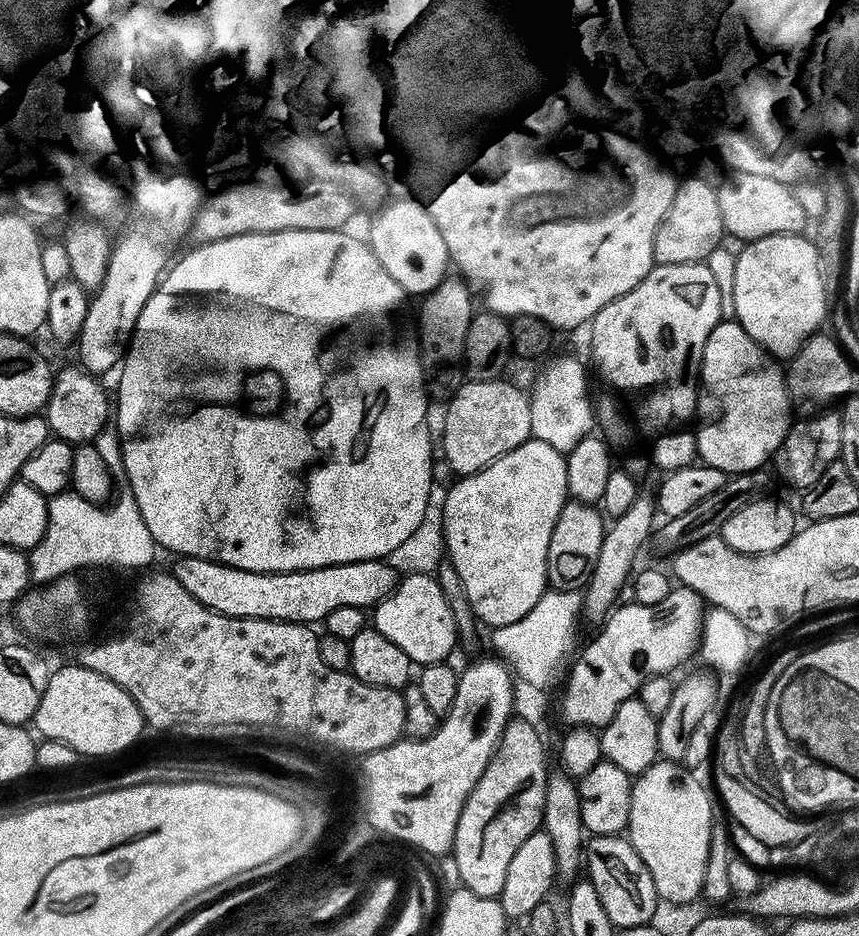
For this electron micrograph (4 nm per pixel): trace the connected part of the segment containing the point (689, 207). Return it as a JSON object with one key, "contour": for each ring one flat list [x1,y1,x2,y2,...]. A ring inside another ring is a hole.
{"contour":[[699,175,681,179,678,190,674,194,674,202,670,202,670,210,666,210,666,218,658,222,658,230,654,234,654,258,656,264,699,264,707,261,712,251,721,247,726,233,722,222,722,209,718,207,717,185,706,182]]}

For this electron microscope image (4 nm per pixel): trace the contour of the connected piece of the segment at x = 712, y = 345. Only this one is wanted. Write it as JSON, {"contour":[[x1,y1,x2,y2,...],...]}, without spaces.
{"contour":[[721,319,720,324,710,330,700,363,700,394,696,405,698,423,694,428,696,454,703,463,726,474,739,474,763,469,775,456,794,423,794,405,788,395,786,372,775,363,779,364,757,340,746,334,744,327,735,319]]}

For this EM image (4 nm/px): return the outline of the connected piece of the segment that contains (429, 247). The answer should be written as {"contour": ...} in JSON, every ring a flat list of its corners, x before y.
{"contour":[[396,198,372,220,372,229,366,235,366,243,371,248,374,258,382,262,382,270,402,286,409,297,423,298,431,294,435,278,449,275,450,261,446,242,442,242,442,233,434,226,430,210,423,199]]}

